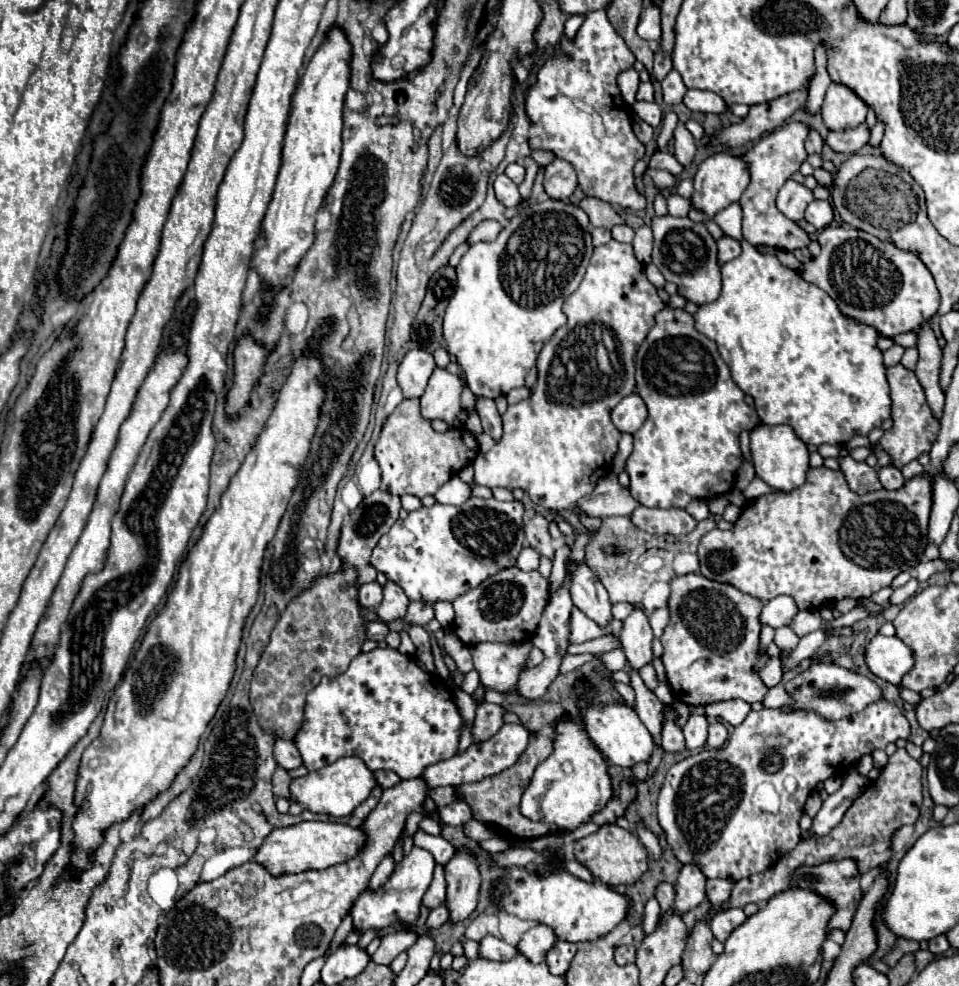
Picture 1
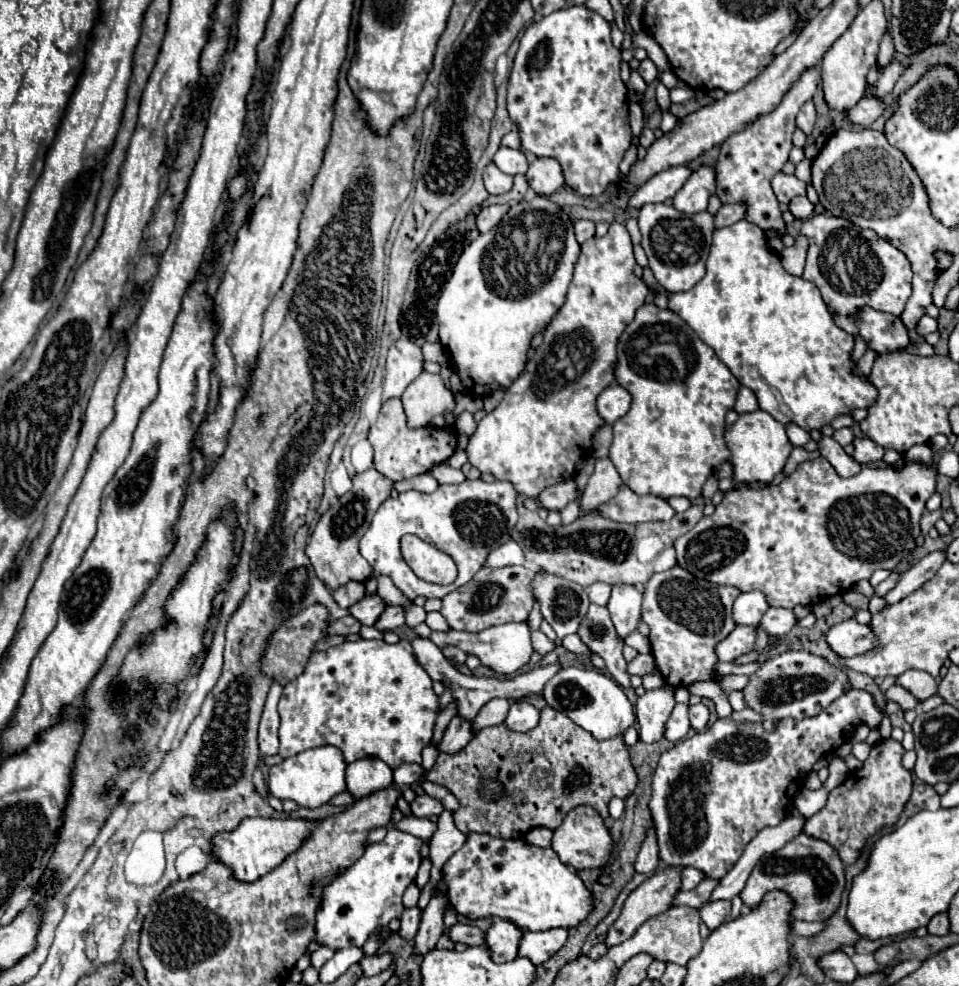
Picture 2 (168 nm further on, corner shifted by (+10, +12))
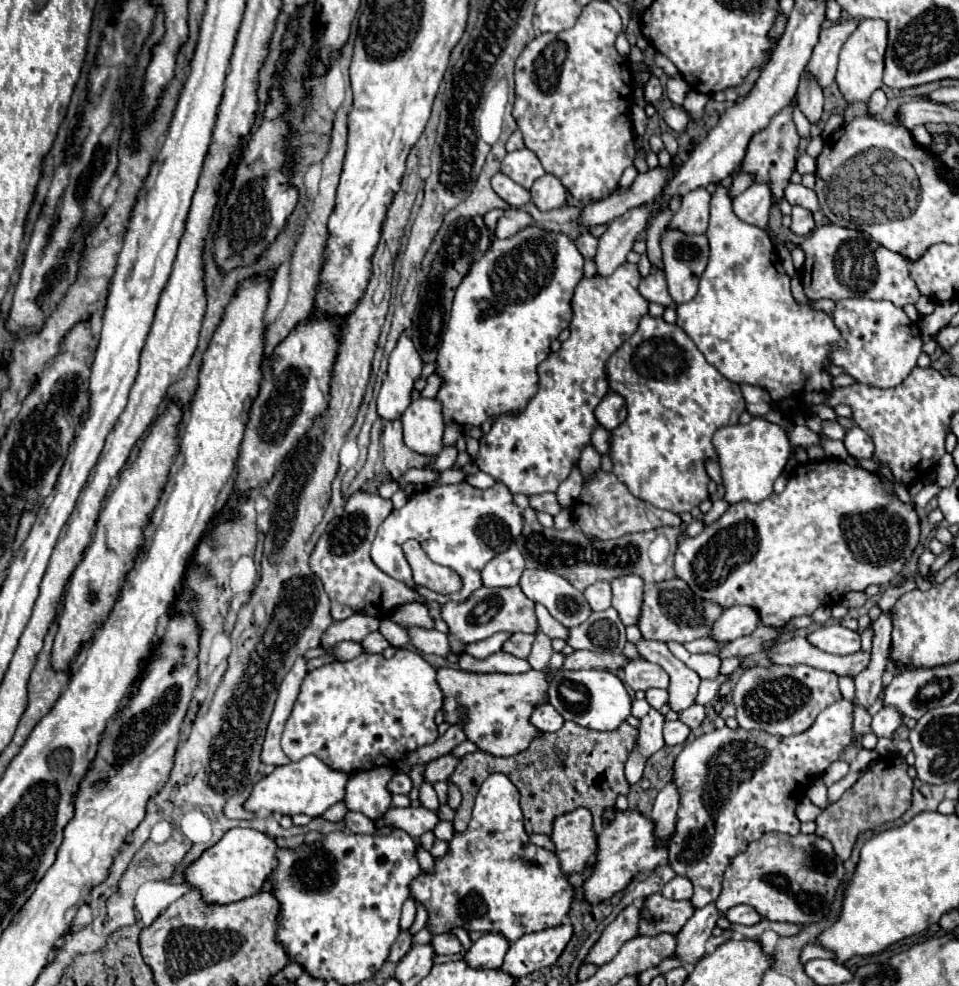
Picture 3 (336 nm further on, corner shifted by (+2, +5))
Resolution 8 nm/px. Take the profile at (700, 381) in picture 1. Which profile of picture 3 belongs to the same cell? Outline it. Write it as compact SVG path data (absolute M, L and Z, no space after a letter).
M652 315L642 317L636 333L608 361L608 383L610 389L622 395L628 403L628 419L612 431L610 459L614 463L614 475L638 499L676 515L706 501L710 477L706 475L704 465L708 459L718 461L712 435L722 425L738 423L738 417L744 411L740 385L728 381L714 365L710 365L682 327L670 325L662 317Z

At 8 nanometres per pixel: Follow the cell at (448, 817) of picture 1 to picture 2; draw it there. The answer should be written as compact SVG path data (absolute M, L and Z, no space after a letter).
M416 796L414 802L410 804L410 812L412 812L414 818L438 816L438 814L442 814L442 810L444 810L444 806L430 796Z

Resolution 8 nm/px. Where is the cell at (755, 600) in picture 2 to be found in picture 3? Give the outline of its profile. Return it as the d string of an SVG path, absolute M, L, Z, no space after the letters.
M736 605L722 613L722 617L716 621L716 627L712 627L712 639L716 641L734 641L738 637L744 637L752 633L760 623L758 609L750 605Z

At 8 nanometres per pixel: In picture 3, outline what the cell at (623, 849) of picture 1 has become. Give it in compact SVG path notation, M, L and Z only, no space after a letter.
M584 807L556 817L550 837L556 845L556 855L566 875L582 873L596 855L598 835L592 827L592 813Z

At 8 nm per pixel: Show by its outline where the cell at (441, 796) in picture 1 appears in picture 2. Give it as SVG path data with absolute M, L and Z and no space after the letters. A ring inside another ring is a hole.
M542 708L540 724L528 732L512 732L504 724L498 724L484 728L462 752L454 756L438 754L428 780L446 786L458 798L460 806L452 818L460 832L488 832L502 838L520 838L538 826L556 830L568 810L580 804L588 804L602 818L608 818L610 798L626 798L638 782L624 736L596 740L590 732L584 732L568 716L552 708ZM574 766L582 772L574 778L576 788L566 794L564 784ZM484 776L496 776L506 784L502 798L496 802L486 802L478 796Z

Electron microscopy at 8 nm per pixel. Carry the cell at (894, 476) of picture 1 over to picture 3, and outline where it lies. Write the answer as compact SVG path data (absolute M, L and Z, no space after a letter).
M860 427L846 431L846 449L856 459L874 457L874 443L872 443L872 439L868 439L868 435L864 431L860 431Z

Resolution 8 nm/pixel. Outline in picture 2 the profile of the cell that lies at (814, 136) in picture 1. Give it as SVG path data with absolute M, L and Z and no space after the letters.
M808 100L800 112L796 114L796 126L804 130L804 134L810 134L812 128L814 128L814 122L816 122L816 110L814 110L814 102Z

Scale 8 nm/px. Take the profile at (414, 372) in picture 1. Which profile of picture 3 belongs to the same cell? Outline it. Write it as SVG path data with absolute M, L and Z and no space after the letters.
M402 335L388 361L388 379L382 383L378 395L378 415L382 419L400 419L406 407L412 403L414 383L422 373L422 359L412 341Z

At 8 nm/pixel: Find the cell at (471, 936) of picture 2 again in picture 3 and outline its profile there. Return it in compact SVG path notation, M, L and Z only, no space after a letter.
M452 933L434 935L430 943L434 945L434 951L440 953L440 955L454 955L454 953L460 953L462 951L462 943Z

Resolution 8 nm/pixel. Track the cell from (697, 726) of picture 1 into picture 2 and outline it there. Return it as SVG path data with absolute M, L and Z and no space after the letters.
M676 704L668 722L666 722L666 730L664 730L664 738L678 742L682 740L690 730L690 722L688 722L688 706L686 704Z

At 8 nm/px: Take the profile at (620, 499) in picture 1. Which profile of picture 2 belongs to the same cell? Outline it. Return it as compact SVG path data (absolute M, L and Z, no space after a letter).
M568 480L568 482L554 484L552 488L546 488L544 492L540 492L538 502L546 510L562 510L574 498L576 498L576 484L572 480Z

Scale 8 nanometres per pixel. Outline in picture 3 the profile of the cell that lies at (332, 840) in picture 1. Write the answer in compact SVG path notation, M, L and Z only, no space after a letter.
M234 827L224 833L224 837L210 849L202 853L202 857L186 869L186 881L200 889L208 903L234 903L246 897L256 895L262 889L262 883L268 881L272 871L276 869L276 845L274 837L256 831Z

